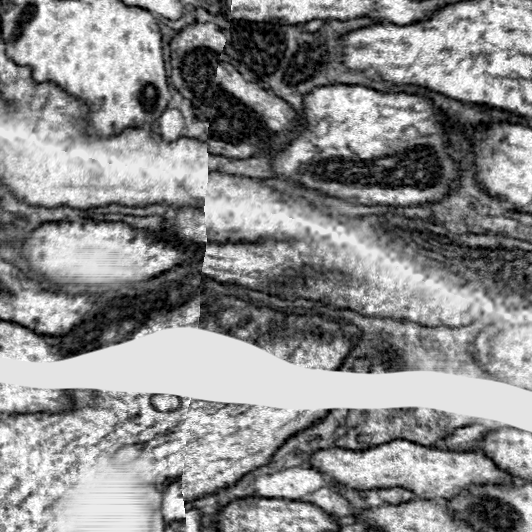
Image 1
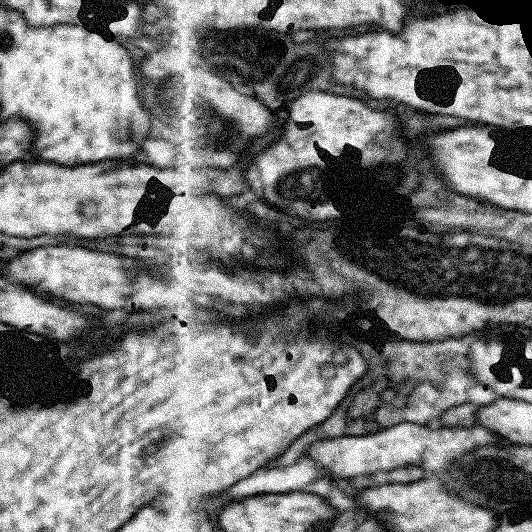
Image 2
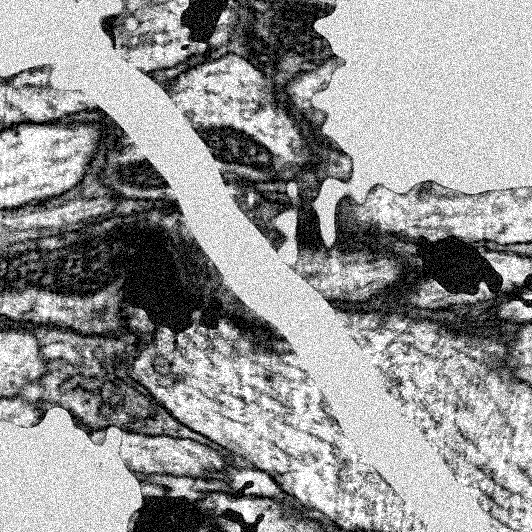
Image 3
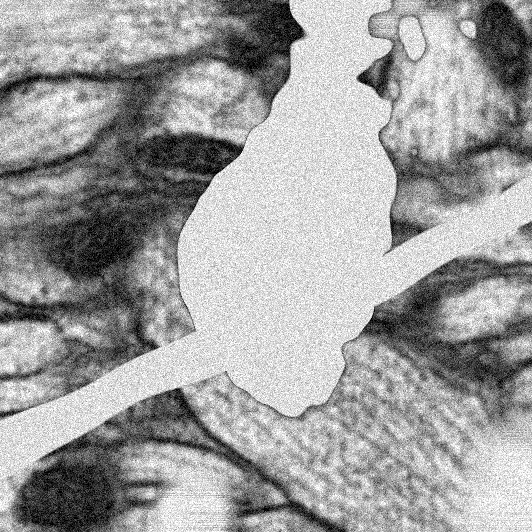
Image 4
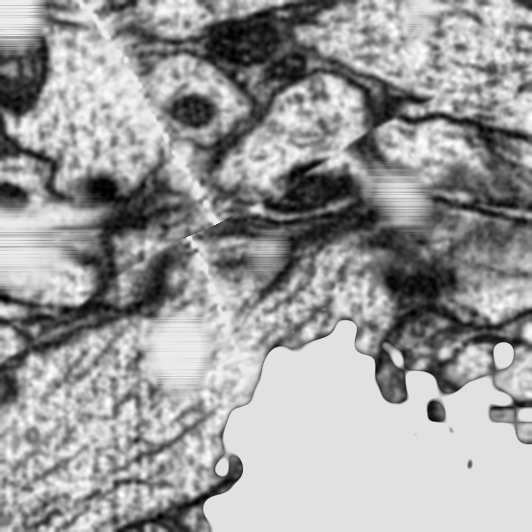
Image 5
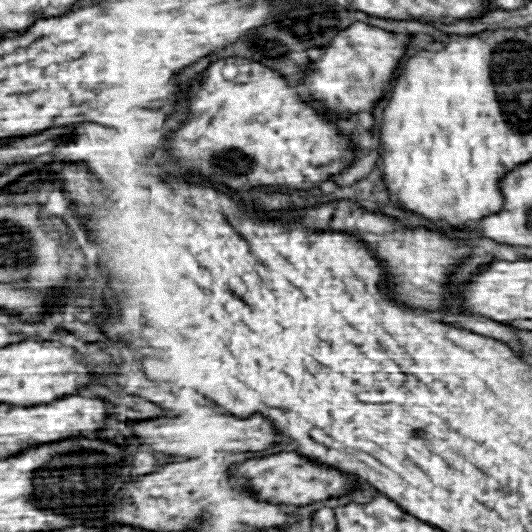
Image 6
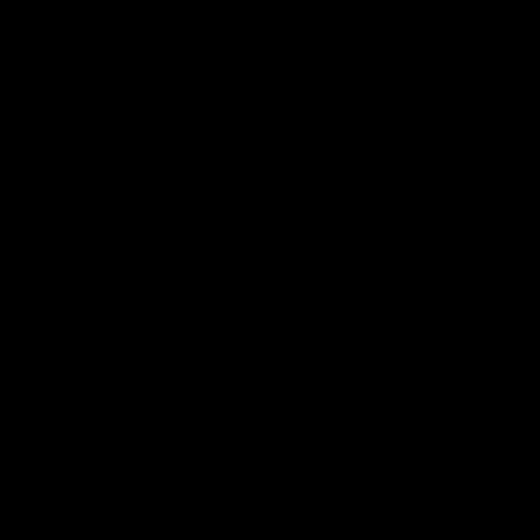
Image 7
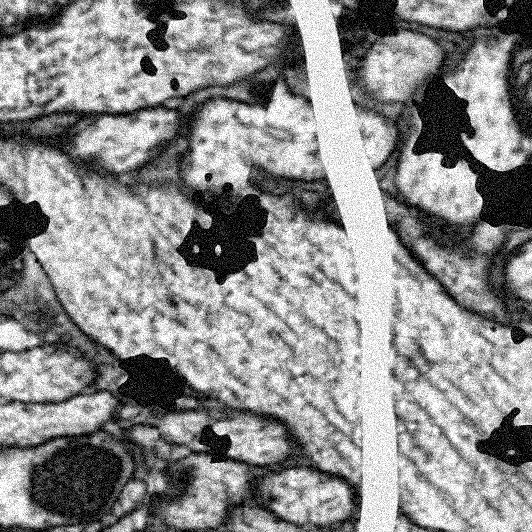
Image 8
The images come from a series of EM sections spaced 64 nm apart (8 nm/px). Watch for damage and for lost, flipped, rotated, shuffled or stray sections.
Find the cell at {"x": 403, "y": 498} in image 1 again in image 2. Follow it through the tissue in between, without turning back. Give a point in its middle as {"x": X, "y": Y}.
{"x": 408, "y": 475}

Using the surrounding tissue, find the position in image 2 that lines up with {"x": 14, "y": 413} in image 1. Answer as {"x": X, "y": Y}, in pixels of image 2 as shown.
{"x": 35, "y": 409}

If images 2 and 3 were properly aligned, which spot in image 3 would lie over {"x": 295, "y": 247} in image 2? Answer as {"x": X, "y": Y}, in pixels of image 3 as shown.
{"x": 250, "y": 208}

